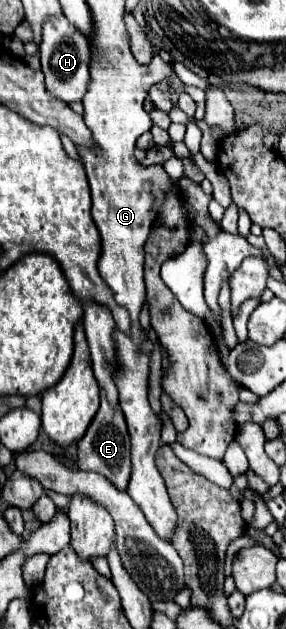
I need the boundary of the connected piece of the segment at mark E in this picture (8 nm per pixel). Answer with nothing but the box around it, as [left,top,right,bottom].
[77,390,131,490]

